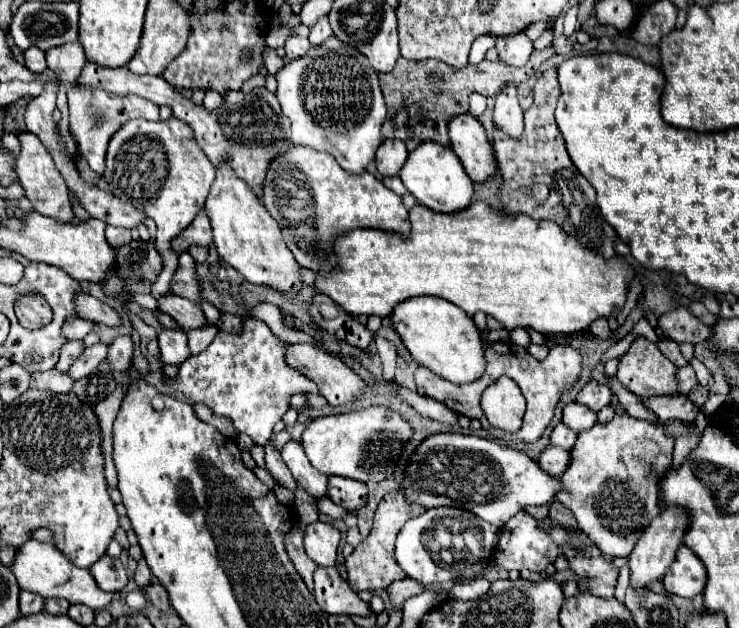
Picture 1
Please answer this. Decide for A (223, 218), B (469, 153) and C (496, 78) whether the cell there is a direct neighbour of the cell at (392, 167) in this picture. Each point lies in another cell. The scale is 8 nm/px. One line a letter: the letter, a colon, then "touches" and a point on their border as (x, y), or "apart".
A: apart
B: apart
C: touches (399, 140)

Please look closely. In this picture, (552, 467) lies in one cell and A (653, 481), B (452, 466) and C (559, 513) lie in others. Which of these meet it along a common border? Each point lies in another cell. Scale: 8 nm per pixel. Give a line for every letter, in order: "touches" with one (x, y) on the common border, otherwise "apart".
A: touches (569, 465)
B: touches (546, 471)
C: apart

